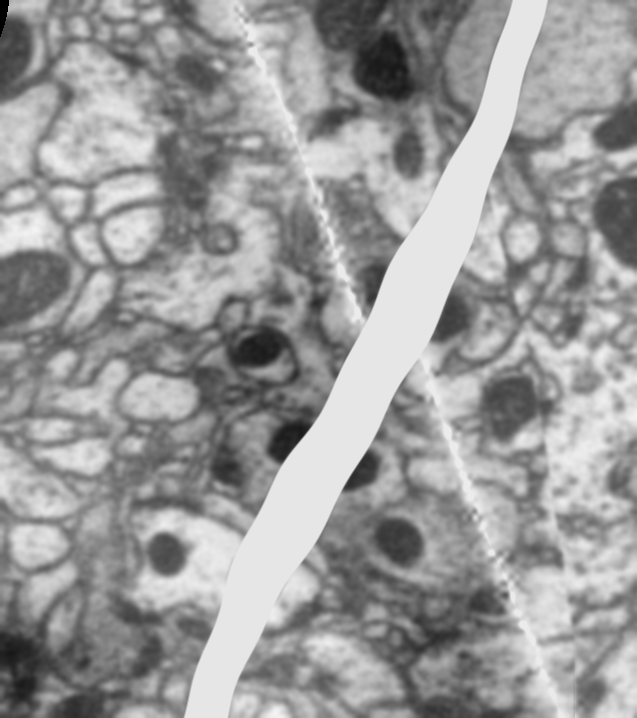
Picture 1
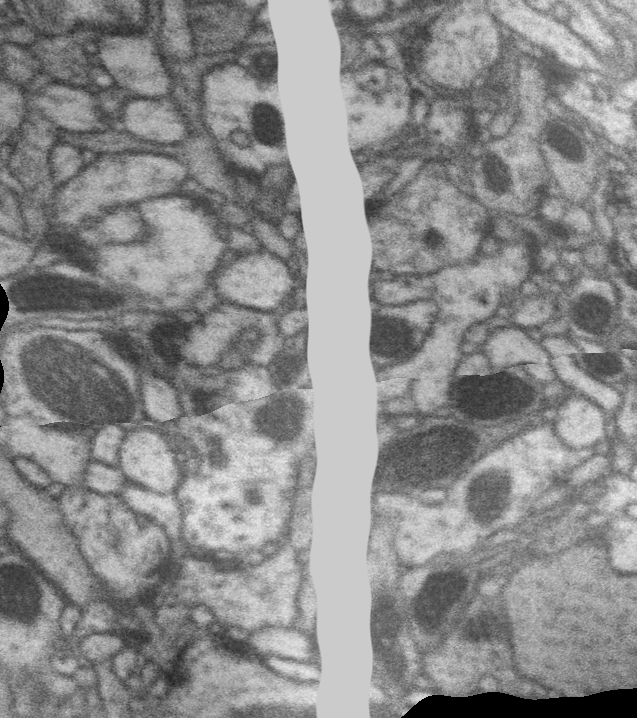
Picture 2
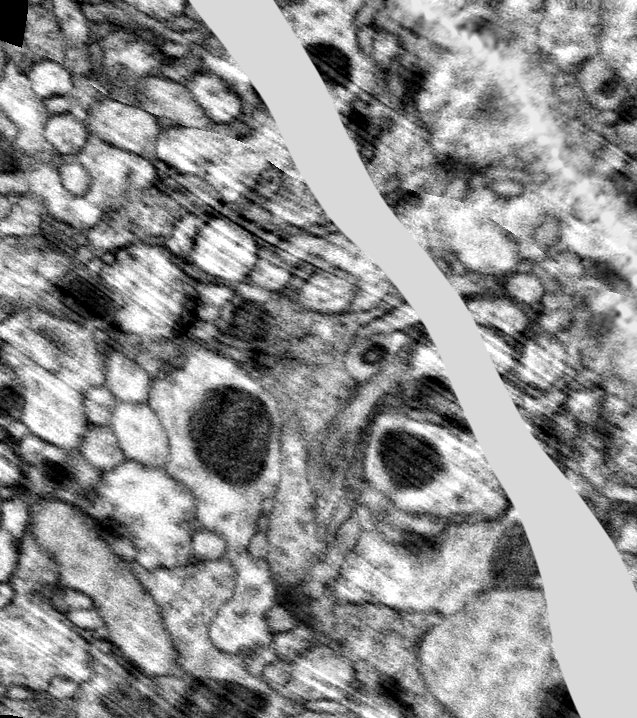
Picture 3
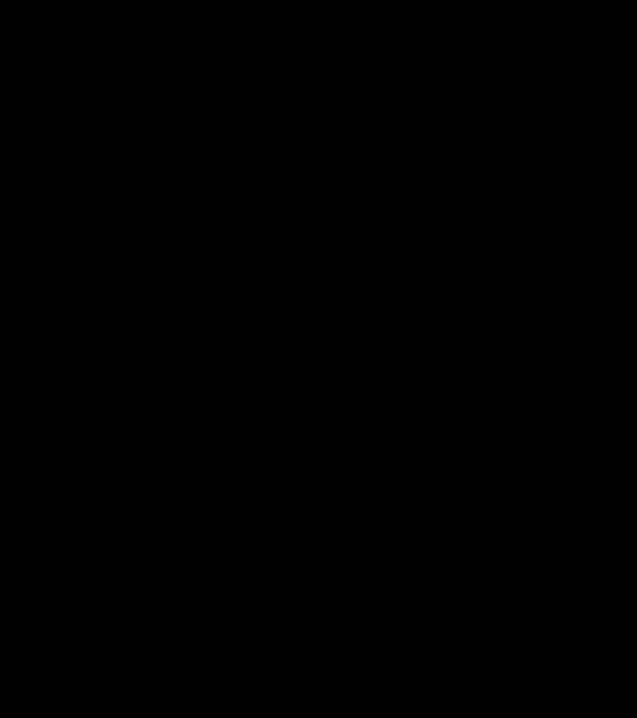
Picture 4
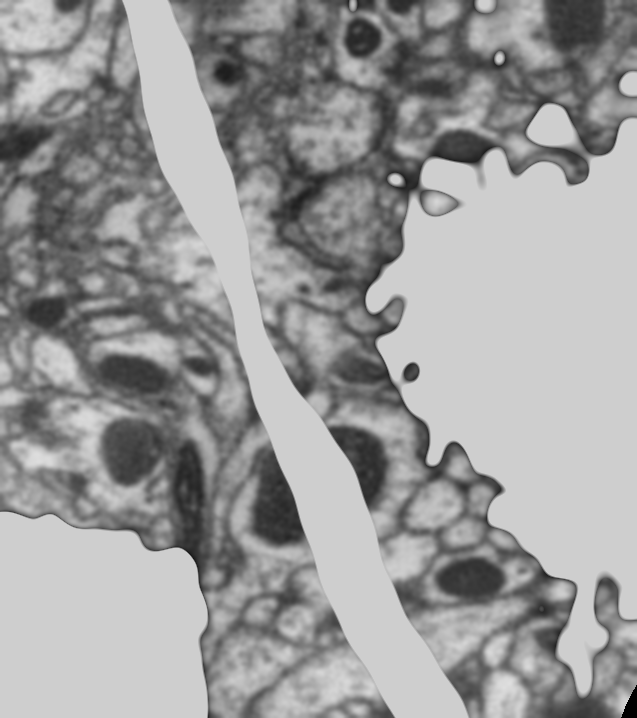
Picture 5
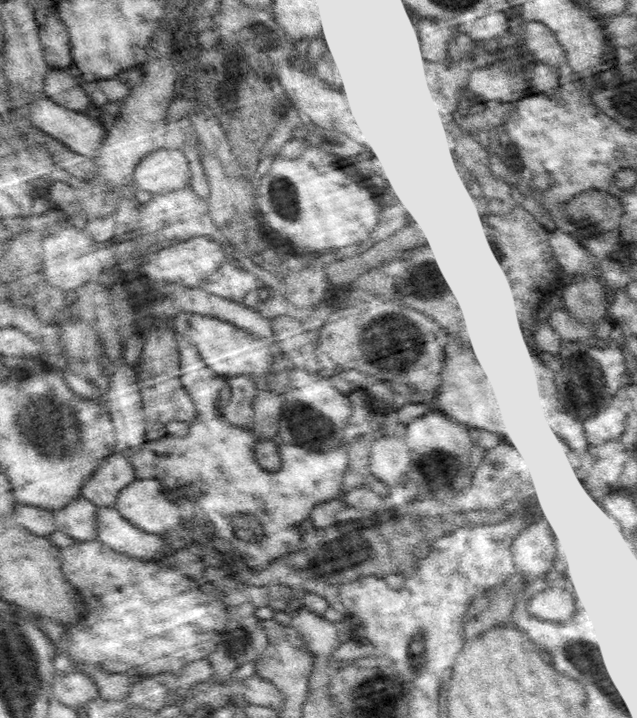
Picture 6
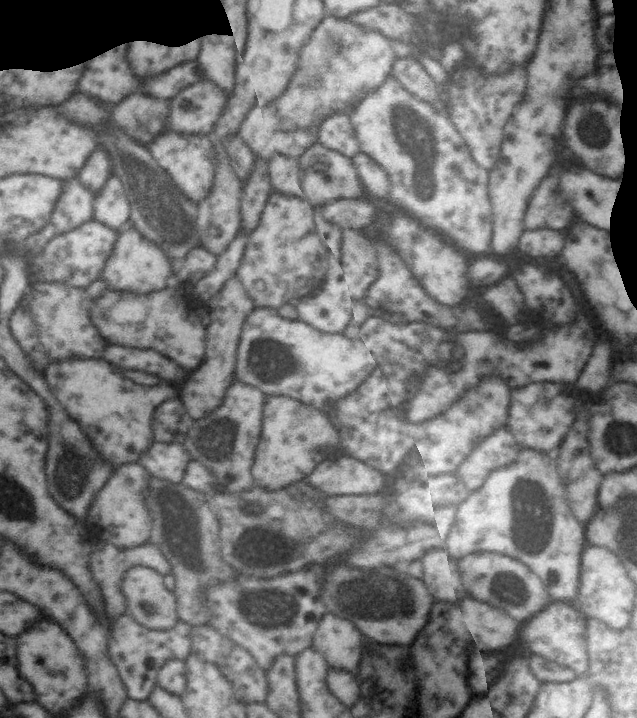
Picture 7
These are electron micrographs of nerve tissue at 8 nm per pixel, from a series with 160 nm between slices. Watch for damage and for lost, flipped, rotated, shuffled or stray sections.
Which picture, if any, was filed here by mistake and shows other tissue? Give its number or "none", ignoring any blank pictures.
7

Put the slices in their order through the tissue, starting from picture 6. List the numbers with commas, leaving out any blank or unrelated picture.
6, 1, 2, 5, 3

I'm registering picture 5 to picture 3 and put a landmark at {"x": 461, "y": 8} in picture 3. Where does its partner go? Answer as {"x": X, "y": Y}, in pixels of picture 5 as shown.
{"x": 391, "y": 25}

